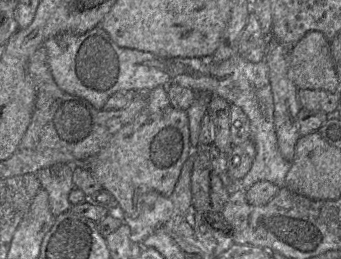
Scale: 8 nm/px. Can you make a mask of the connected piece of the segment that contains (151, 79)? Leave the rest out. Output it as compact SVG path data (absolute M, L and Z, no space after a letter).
M100 25L83 34L58 34L42 46L57 86L66 93L84 98L96 109L103 109L108 98L118 91L148 92L158 86L173 84L194 92L209 92L239 106L249 119L250 139L256 150L252 166L240 186L248 190L256 182L268 181L279 188L285 187L292 162L285 160L278 149L273 95L265 60L252 63L239 54L222 62L202 58L161 58L149 52L118 46Z

